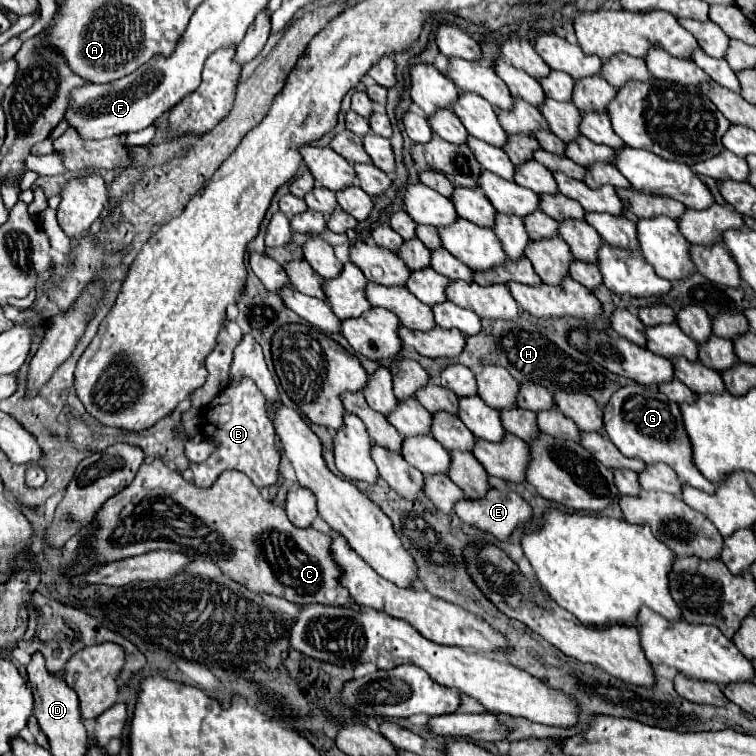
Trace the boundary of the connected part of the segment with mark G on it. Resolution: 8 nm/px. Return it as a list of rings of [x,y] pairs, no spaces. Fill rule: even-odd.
[[[631,384],[619,388],[603,410],[603,428],[609,440],[631,458],[641,458],[645,464],[665,462],[669,464],[683,484],[699,488],[703,492],[713,492],[715,484],[711,484],[693,464],[691,460],[691,444],[687,432],[683,428],[681,412],[675,402],[671,402],[665,394],[657,390],[657,386],[641,386]]]

